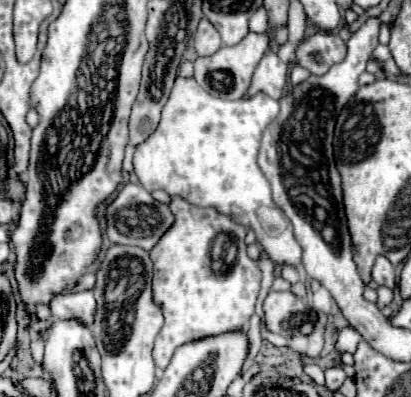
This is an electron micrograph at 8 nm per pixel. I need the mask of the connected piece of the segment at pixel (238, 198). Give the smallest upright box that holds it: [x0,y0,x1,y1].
[135,77,301,269]

